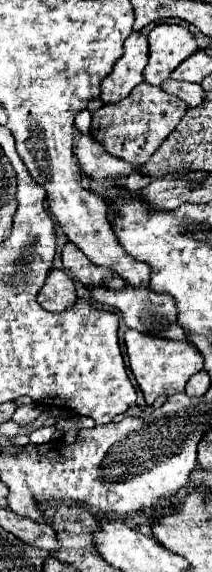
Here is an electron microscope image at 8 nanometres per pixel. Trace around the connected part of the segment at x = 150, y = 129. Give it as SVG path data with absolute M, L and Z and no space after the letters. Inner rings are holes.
M140 83L124 101L118 101L116 105L104 105L96 113L92 113L90 135L110 155L134 165L144 165L160 147L160 143L176 129L186 109L188 107L184 105L184 101L178 101L176 97L164 93L160 87Z

